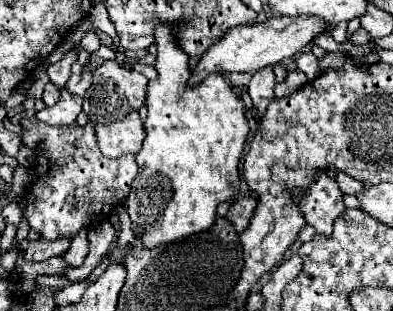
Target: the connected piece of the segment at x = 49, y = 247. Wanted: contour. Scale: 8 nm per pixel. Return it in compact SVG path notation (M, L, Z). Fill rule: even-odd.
M59 237L55 241L45 241L45 239L37 239L37 241L29 241L29 247L25 249L25 257L27 261L45 261L51 259L55 255L63 255L67 253L71 241L67 237Z

